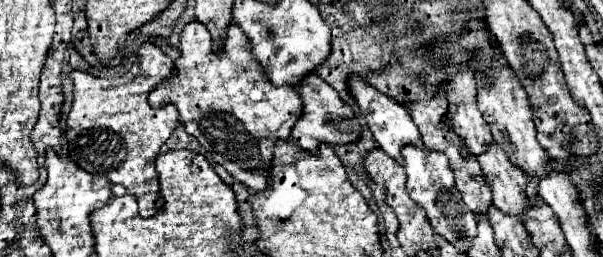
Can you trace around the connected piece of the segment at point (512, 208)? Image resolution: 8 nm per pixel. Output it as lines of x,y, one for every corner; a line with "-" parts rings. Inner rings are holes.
498,142
488,144
488,150
478,156
484,178
492,190
492,204
502,212
520,216
524,212
526,198
526,172
510,162
510,154
504,152
504,146

